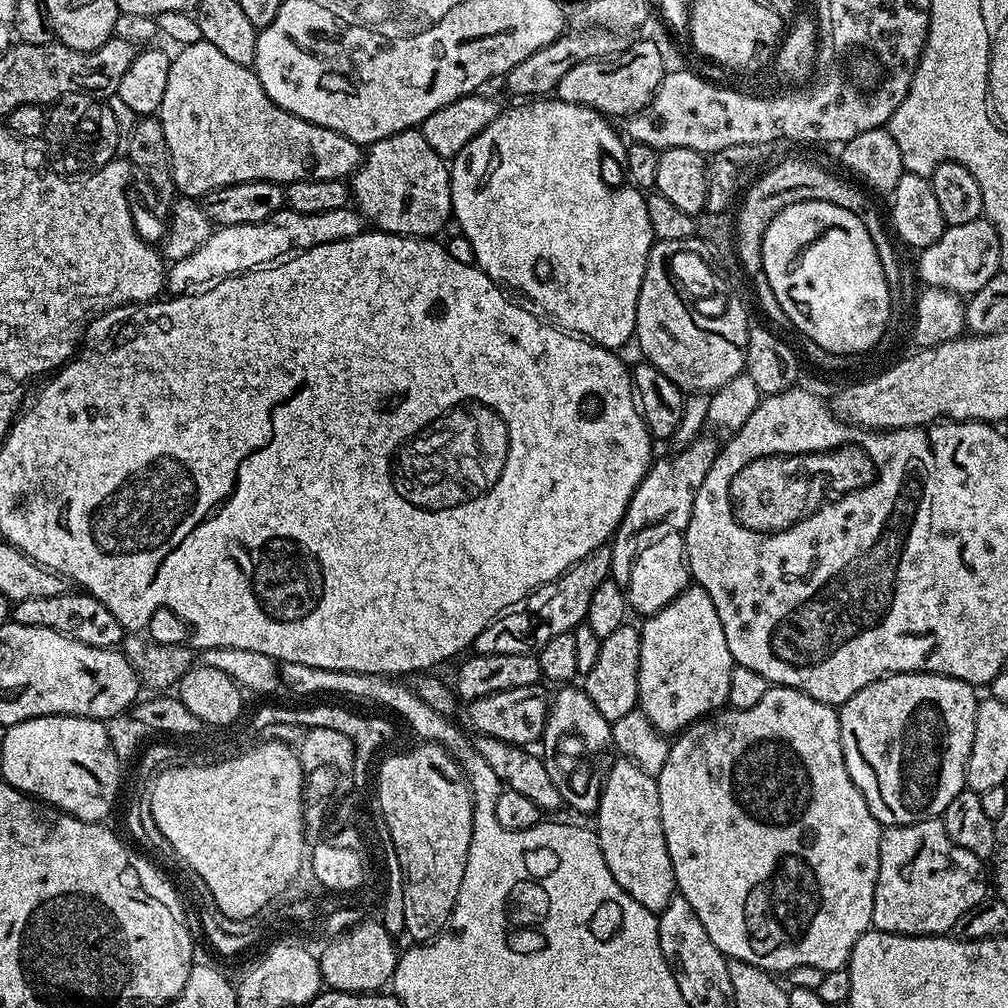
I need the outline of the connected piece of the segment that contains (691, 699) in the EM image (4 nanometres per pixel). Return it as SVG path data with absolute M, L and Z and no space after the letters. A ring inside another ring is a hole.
M689 586L643 622L638 666L639 711L644 712L660 732L679 734L700 717L723 709L728 704L734 661L730 646L726 646L726 634L722 634L722 622L718 622L718 610L714 610L714 602L710 602L710 594L699 586Z

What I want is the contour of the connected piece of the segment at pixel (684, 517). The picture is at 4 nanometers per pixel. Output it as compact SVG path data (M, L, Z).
M704 434L693 440L691 444L687 444L686 447L673 451L673 456L664 456L661 460L659 457L653 459L652 463L649 464L648 473L645 474L640 485L634 490L634 494L626 506L626 514L610 541L612 550L610 554L610 566L612 567L610 578L614 582L618 582L621 586L626 586L630 582L631 567L642 547L640 535L643 532L648 532L651 528L656 528L655 530L683 530L687 528L690 514L694 510L694 498L698 498L698 490L702 486L706 474L710 474L710 466L714 466L717 451L718 444L715 444L708 437L708 434Z

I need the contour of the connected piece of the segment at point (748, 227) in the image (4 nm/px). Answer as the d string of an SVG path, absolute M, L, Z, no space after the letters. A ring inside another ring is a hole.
M783 159L762 173L749 186L748 193L745 194L744 201L740 204L740 209L734 212L734 252L739 257L743 275L746 278L748 275L748 280L752 283L748 284L754 293L755 303L774 323L780 324L784 328L790 326L789 319L786 318L782 306L778 306L778 298L774 298L774 290L770 290L770 282L766 282L766 270L762 266L762 238L766 234L766 226L770 226L770 222L775 218L772 214L772 208L776 208L776 200L772 200L772 192L776 192L776 176L780 176L780 192L776 192L776 196L780 196L780 204L784 205L784 207L803 200L817 200L818 202L834 202L838 206L853 212L866 226L866 230L874 242L874 250L878 250L878 258L884 256L882 270L888 268L886 282L889 288L893 290L899 289L898 286L900 284L900 260L896 257L897 245L894 243L885 221L884 224L880 221L879 210L872 208L871 202L868 201L869 193L867 191L864 191L865 193L859 192L858 189L851 188L846 181L839 180L834 173L827 172L826 169L819 168L818 165L811 164L808 160L794 159Z

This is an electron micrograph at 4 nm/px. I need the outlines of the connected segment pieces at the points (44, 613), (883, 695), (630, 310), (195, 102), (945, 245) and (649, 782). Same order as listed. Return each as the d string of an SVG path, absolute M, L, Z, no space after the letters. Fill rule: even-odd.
M65 590L54 598L26 598L15 601L10 612L11 619L22 626L46 626L50 630L58 630L78 642L86 642L86 646L119 649L124 641L126 630L98 598L88 595L83 590Z
M894 672L858 690L858 694L839 705L840 741L846 770L879 824L917 824L920 820L943 817L946 806L950 806L966 787L964 775L974 742L976 692L973 685L952 676L937 676L934 672Z
M532 98L527 102L516 102L513 108L505 107L500 115L482 130L466 146L462 146L459 154L450 161L452 182L452 213L454 224L466 238L470 238L470 246L474 246L476 267L480 268L491 280L505 289L513 288L521 292L527 303L537 313L543 314L551 323L573 333L579 334L583 339L601 344L604 348L620 350L627 340L633 339L636 330L636 311L638 310L638 294L642 286L642 278L646 274L646 262L654 243L650 214L646 214L646 196L639 188L623 186L624 188L611 188L604 181L604 159L622 162L626 158L626 144L611 128L609 117L603 112L595 112L593 108L578 106L570 102L562 102L555 98Z
M205 40L181 47L178 52L171 57L170 78L166 78L166 94L162 94L158 115L170 150L172 183L179 195L203 198L216 188L251 180L272 180L281 186L295 180L344 180L360 167L361 145L282 110L282 106L275 104L266 90L262 90L262 82L252 68L230 62L230 58L225 58Z
M984 216L972 222L962 223L960 226L945 227L942 236L930 247L924 248L919 256L918 272L923 280L922 284L927 287L945 288L959 296L969 296L980 290L1001 267L998 234L993 224Z
M616 758L607 769L600 804L594 813L594 831L600 839L602 858L614 874L614 882L634 898L646 910L660 913L677 895L674 866L666 850L666 838L662 830L662 810L658 802L658 786L655 776L646 774L635 760Z

